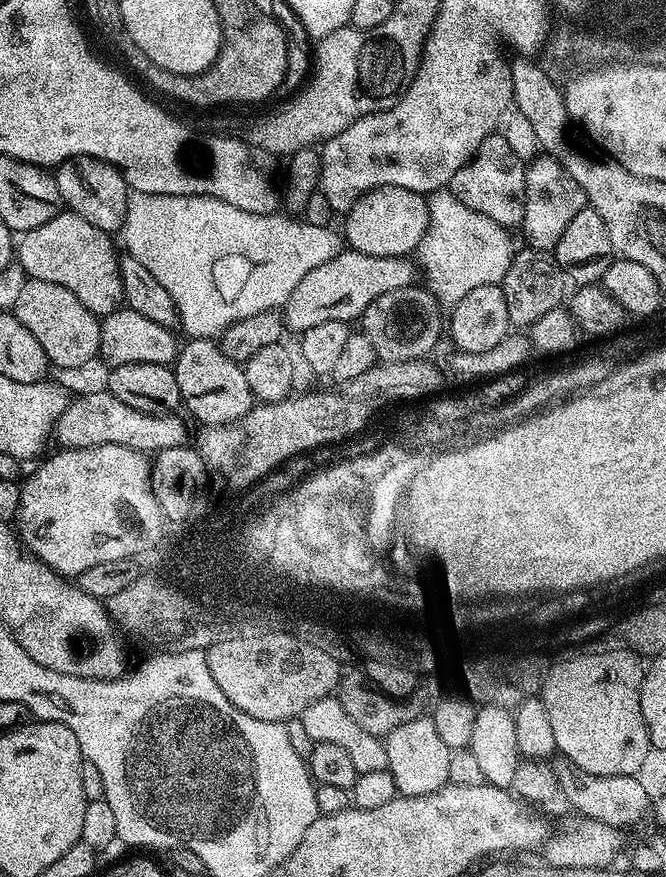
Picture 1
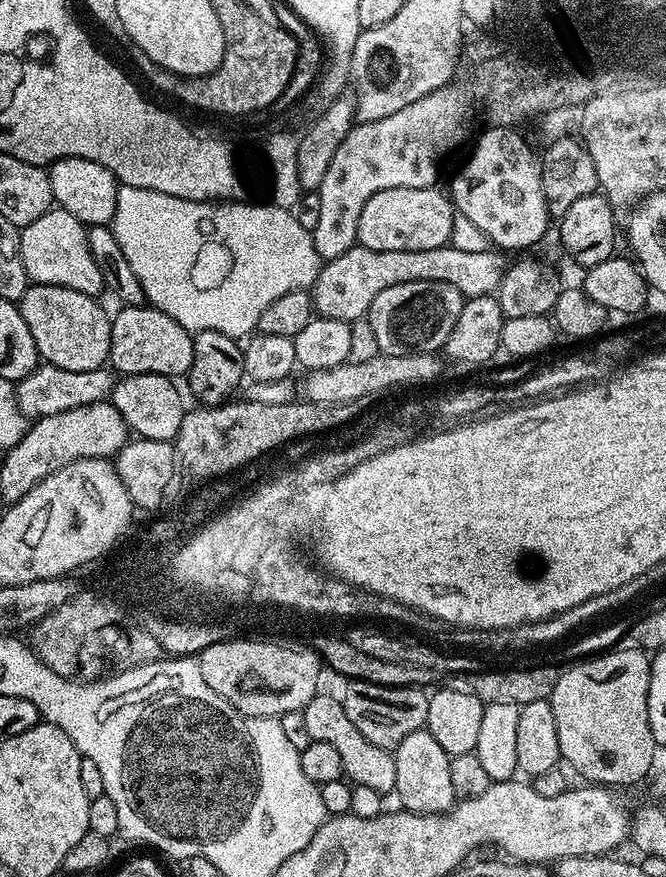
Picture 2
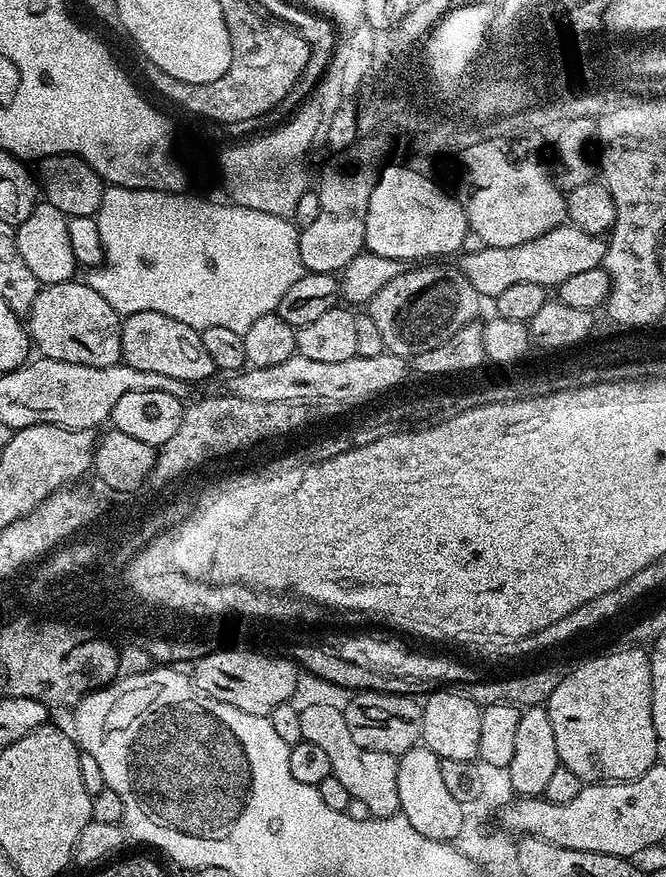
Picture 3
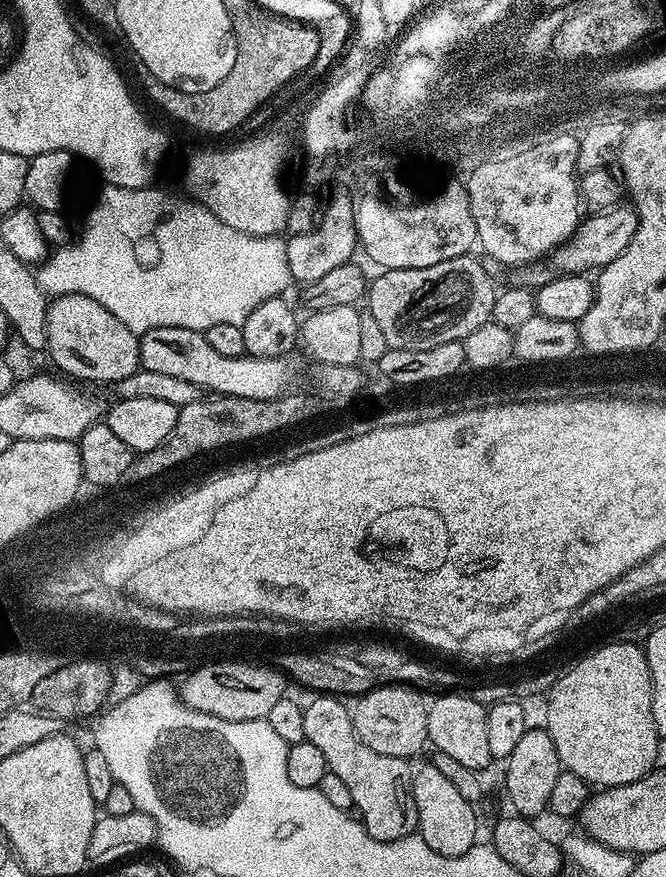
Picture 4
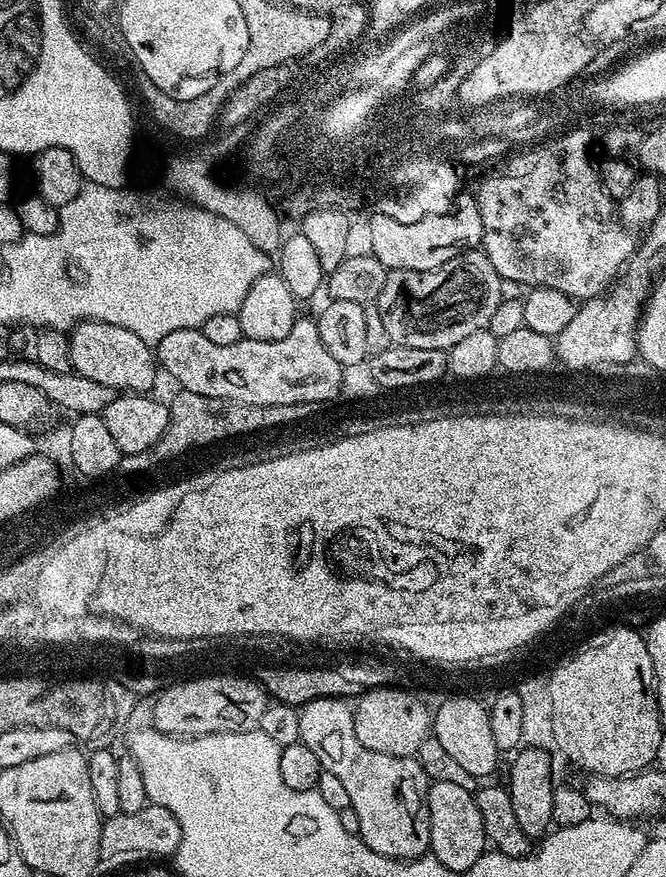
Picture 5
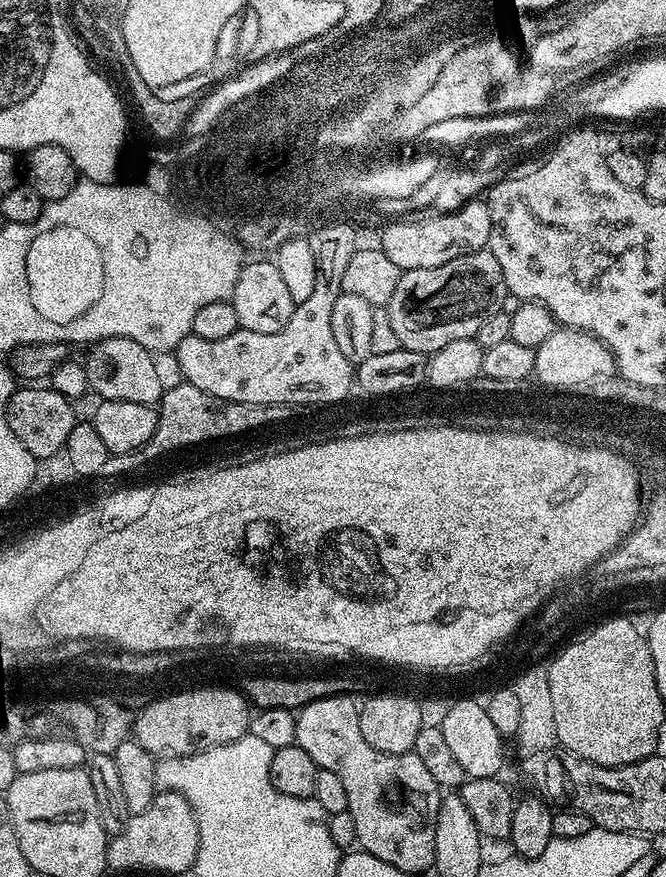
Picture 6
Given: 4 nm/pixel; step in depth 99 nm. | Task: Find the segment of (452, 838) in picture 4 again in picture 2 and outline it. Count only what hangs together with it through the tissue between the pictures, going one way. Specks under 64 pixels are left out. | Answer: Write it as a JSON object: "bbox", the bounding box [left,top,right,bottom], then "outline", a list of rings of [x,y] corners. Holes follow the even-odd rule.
{"bbox":[394,730,458,816],"outline":[[[421,730],[414,734],[406,734],[402,742],[394,750],[396,761],[394,770],[396,771],[396,786],[394,796],[400,799],[399,807],[409,812],[421,812],[422,814],[434,814],[435,816],[449,812],[453,804],[457,803],[458,797],[454,794],[454,786],[450,783],[450,757],[442,746],[438,746],[438,741],[434,739],[434,734],[427,730]]]}

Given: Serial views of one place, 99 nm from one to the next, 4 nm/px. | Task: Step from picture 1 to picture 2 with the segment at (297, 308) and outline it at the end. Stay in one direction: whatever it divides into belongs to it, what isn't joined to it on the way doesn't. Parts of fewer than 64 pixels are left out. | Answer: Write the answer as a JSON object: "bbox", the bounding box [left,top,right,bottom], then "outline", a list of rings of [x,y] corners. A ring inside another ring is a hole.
{"bbox":[310,246,506,322],"outline":[[[353,246],[346,254],[327,261],[310,289],[315,311],[326,318],[349,322],[367,317],[370,302],[389,286],[402,282],[450,282],[465,298],[491,296],[499,288],[506,261],[500,250],[458,250],[451,246],[434,250],[370,250]]]}

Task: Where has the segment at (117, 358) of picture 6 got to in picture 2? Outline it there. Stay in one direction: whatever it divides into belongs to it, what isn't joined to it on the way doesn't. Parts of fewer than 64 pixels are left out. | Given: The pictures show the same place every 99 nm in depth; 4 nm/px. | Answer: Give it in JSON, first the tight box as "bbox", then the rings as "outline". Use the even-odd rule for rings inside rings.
{"bbox":[18,283,112,371],"outline":[[[29,283],[28,289],[18,301],[18,307],[26,327],[30,330],[30,335],[34,338],[34,346],[43,363],[53,364],[70,371],[94,371],[108,364],[112,316],[104,313],[100,302],[97,297],[87,296],[78,290],[70,290],[66,286]]]}

